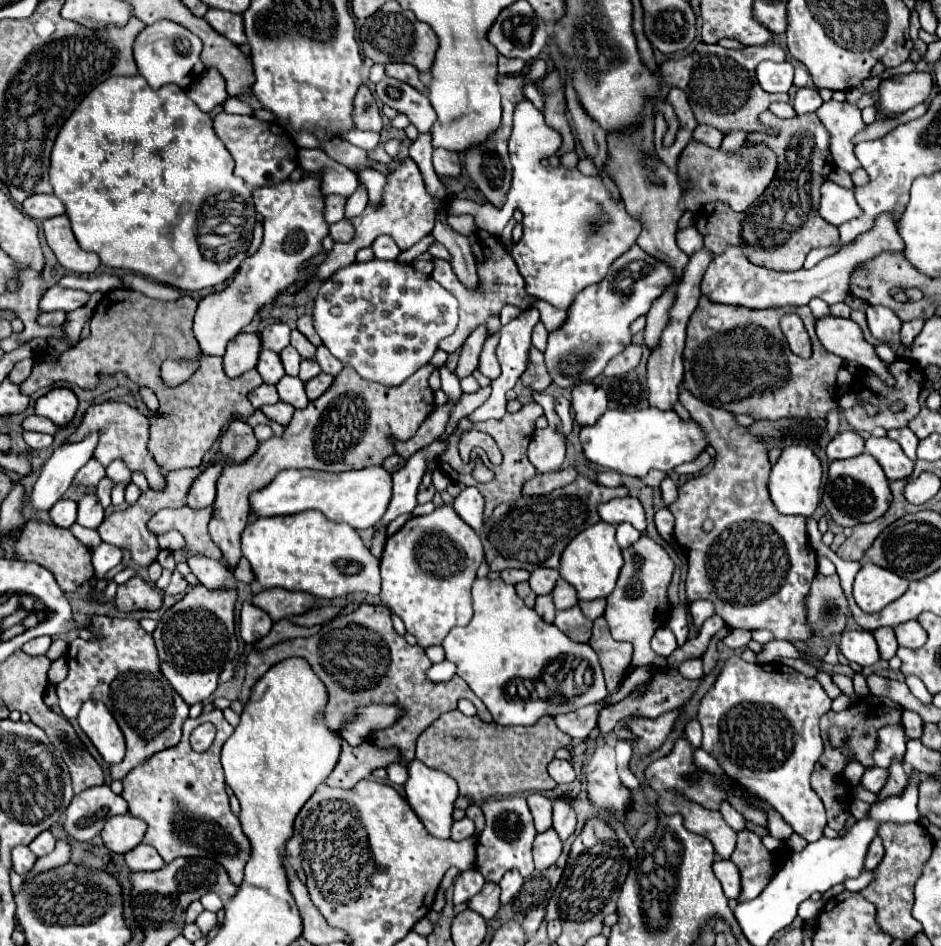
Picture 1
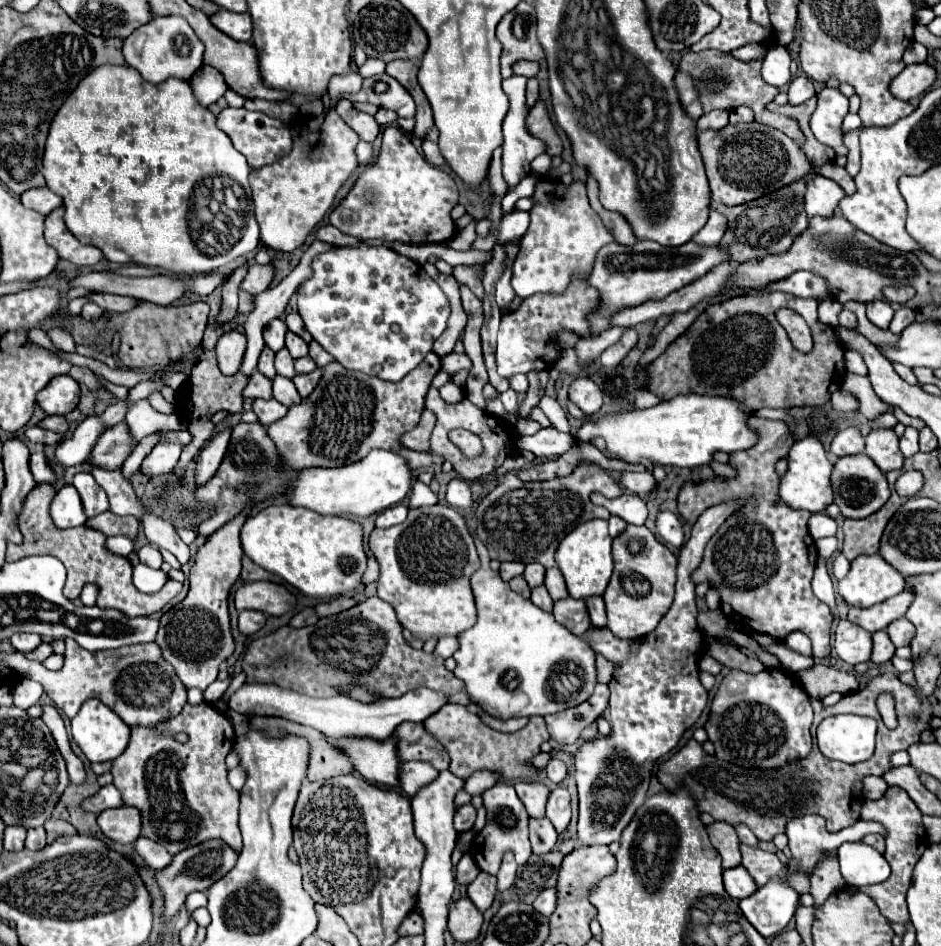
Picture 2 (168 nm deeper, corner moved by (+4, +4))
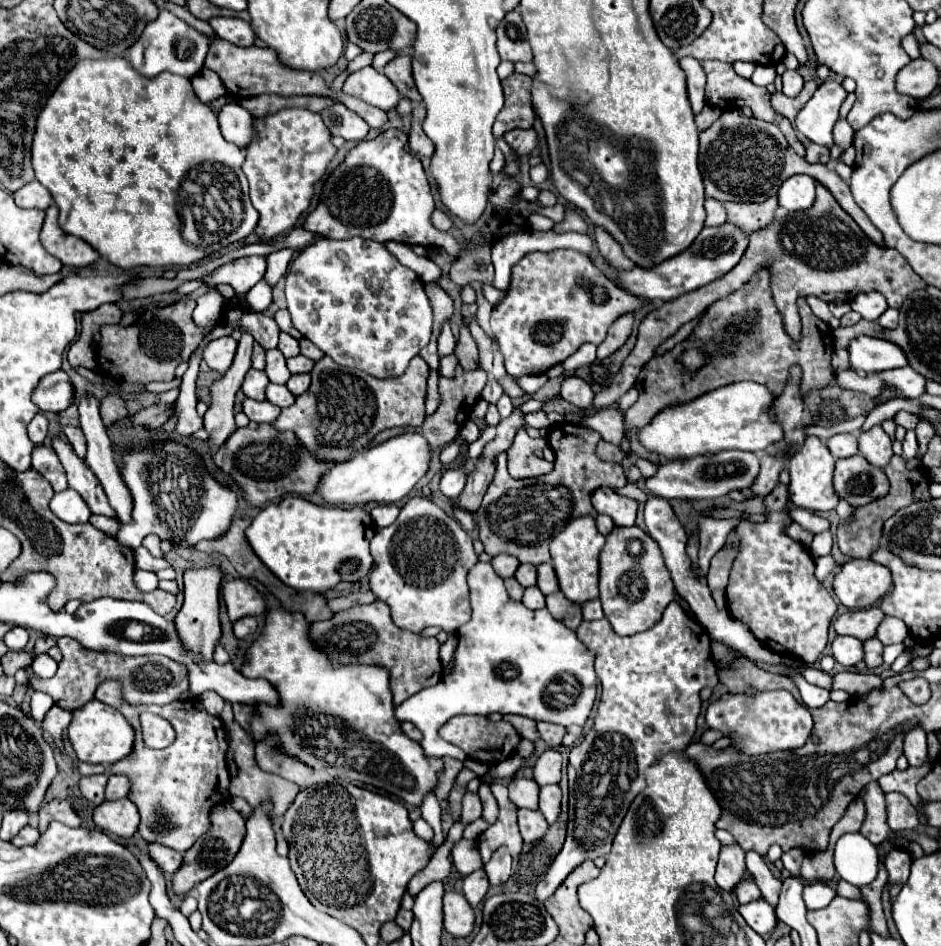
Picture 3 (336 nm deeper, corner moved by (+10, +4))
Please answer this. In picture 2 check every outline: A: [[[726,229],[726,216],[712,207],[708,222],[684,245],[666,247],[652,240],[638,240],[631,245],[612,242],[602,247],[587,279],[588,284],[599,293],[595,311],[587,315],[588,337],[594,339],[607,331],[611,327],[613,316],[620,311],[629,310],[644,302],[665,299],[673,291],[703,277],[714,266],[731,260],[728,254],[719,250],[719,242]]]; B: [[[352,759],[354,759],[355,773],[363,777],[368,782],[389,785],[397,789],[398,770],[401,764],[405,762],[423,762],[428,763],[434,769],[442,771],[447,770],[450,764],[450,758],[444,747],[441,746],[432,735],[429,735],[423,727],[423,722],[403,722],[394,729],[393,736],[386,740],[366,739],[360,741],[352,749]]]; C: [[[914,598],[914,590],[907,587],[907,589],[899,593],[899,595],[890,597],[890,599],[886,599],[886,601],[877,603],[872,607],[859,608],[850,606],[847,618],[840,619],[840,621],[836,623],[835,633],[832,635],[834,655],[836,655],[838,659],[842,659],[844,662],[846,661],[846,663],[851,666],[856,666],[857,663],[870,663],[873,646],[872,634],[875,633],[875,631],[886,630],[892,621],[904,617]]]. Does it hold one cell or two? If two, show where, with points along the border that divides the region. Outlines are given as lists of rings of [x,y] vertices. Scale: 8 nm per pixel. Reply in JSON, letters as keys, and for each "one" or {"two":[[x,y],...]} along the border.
{"A":{"two":[[691,241],[693,240],[702,246],[718,245]]},"B":{"two":[[392,736],[396,741],[396,753],[401,763]]},"C":{"two":[[846,619],[861,626],[871,634]]}}

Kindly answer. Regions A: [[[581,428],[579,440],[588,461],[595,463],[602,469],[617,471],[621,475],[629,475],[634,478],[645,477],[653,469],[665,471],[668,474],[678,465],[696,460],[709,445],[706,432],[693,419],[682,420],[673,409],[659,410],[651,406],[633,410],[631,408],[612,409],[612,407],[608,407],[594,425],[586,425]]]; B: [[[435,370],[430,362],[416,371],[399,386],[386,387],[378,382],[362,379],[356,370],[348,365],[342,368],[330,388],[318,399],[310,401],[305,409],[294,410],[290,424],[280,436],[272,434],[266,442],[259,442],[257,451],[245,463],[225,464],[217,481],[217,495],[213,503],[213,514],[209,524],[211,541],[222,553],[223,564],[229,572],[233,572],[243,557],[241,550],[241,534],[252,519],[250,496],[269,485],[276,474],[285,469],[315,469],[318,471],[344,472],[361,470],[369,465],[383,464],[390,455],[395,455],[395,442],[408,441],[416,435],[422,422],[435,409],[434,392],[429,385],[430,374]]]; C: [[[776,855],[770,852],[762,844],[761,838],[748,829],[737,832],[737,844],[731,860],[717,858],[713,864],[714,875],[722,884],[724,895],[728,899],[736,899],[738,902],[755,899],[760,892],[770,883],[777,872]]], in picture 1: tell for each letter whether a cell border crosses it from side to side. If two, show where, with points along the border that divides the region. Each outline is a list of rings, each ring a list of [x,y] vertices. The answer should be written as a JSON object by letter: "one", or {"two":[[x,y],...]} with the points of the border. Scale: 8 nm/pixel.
{"A":"one","B":"one","C":{"two":[[731,860],[740,875],[741,888],[737,900]]}}

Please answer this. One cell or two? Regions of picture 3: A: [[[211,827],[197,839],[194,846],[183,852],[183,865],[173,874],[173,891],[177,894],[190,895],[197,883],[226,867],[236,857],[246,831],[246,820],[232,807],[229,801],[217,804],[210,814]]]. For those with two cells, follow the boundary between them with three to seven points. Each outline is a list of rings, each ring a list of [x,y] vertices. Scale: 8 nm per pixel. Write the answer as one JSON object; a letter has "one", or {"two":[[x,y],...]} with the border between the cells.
{"A":"one"}

